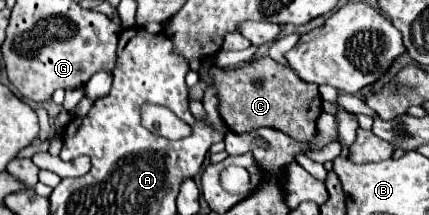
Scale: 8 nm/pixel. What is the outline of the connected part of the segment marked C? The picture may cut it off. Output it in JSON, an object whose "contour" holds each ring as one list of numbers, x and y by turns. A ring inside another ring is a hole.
{"contour":[[263,57,263,59,257,59,241,69,219,69,219,67,213,67,211,69,211,79,217,83,217,89,219,89,219,95,221,95,221,115,227,123,227,127,233,131,233,133,249,133,257,127,277,127,285,133,289,133,291,137,295,139,301,139,301,141,311,141,313,135,315,135,315,121,317,117,321,115,321,97,319,97,319,91,317,91,317,85,315,83,305,83,301,81,291,69,283,67,281,63,273,61,271,57]]}

